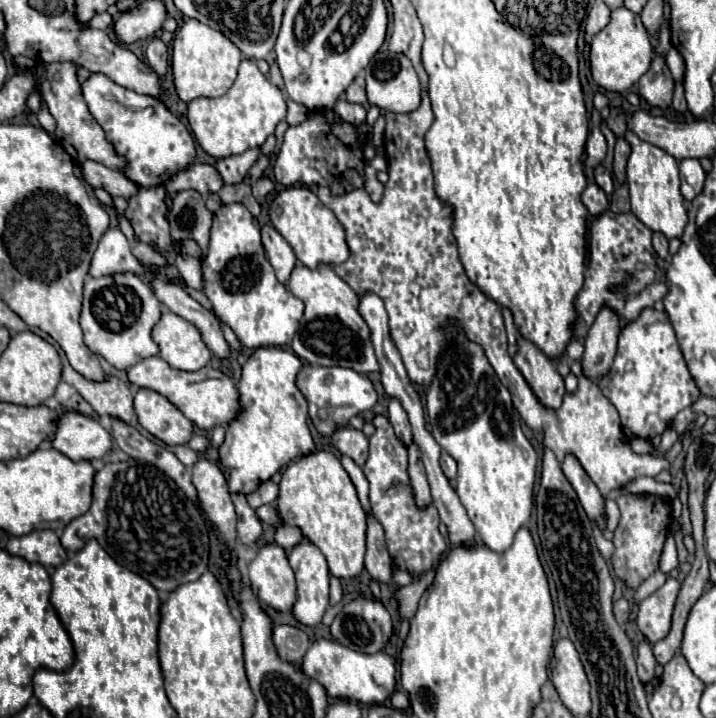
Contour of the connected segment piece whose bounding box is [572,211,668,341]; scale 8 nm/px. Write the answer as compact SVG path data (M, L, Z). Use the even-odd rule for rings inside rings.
M612 213L594 217L590 225L590 247L588 267L584 271L584 287L574 299L576 321L572 325L572 339L584 339L600 307L612 307L620 319L630 323L646 307L652 307L668 293L664 267L658 265L658 255L652 247L652 231L636 219L634 213Z

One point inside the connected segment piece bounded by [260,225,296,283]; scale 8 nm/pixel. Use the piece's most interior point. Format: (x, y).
(279, 253)

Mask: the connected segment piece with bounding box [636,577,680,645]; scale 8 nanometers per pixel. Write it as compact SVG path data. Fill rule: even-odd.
M668 577L666 583L656 593L646 597L638 605L636 623L638 623L638 629L644 633L644 637L648 639L648 643L654 645L656 641L668 635L678 591L680 591L680 581L674 577Z

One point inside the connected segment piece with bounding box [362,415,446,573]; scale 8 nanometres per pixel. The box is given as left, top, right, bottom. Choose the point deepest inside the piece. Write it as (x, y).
(414, 543)

